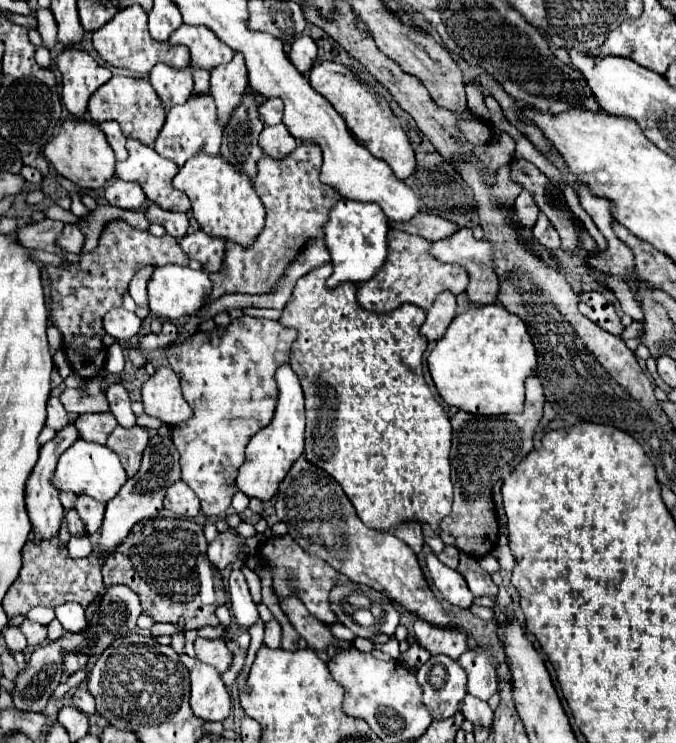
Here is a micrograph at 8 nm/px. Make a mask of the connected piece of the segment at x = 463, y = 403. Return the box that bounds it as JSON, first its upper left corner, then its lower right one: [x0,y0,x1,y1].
[428,304,536,416]

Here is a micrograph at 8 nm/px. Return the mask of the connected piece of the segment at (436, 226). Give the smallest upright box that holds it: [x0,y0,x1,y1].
[392,212,458,240]

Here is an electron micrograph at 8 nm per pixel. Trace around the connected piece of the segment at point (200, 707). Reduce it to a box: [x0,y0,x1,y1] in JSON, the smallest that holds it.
[190,662,230,722]

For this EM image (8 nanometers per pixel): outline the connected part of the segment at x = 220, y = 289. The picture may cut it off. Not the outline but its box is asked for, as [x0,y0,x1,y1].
[208,142,342,302]

